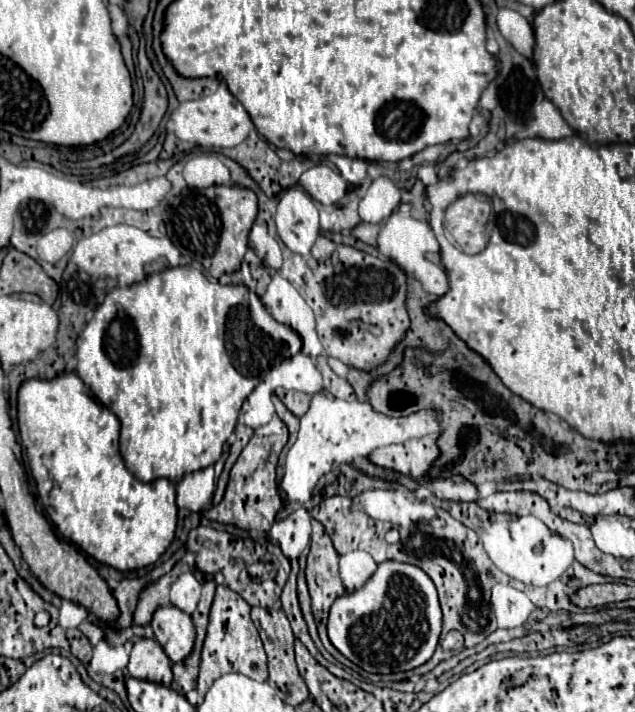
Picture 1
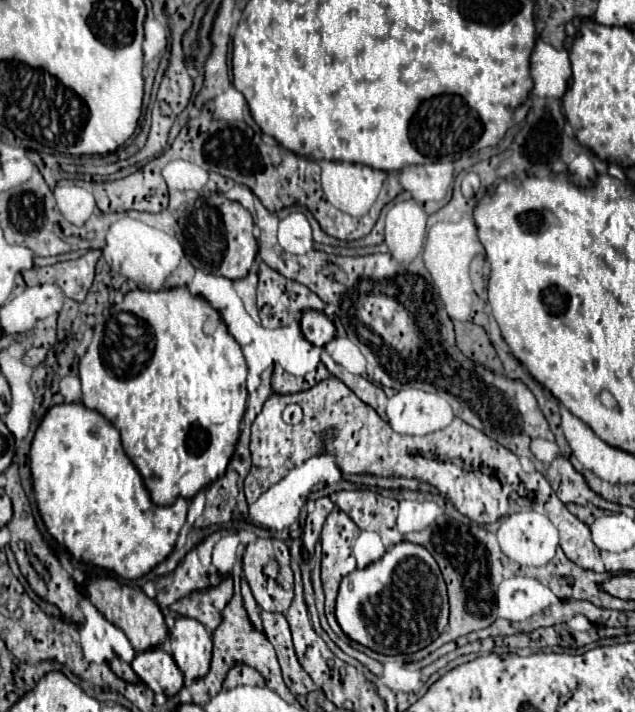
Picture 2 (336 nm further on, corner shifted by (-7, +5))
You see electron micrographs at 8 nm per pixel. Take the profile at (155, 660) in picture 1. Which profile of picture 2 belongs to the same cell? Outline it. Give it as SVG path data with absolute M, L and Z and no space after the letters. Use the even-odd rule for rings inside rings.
M161 648L139 652L135 662L131 662L131 668L155 694L175 696L183 688L183 672L175 664L173 656Z

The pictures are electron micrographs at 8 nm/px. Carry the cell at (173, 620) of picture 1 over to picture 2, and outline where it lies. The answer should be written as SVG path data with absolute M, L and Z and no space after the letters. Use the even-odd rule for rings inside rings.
M177 618L171 634L171 648L177 666L185 676L185 684L203 678L211 664L211 632L193 618Z

